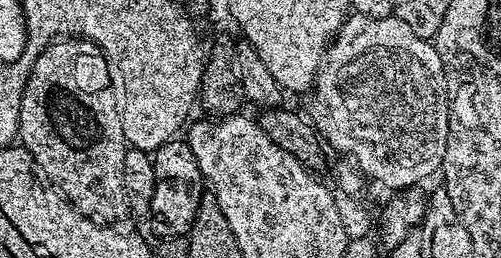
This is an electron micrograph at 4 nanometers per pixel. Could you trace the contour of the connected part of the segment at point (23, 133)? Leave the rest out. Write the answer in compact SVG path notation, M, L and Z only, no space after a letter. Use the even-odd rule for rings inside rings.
M57 39L36 57L20 100L19 144L31 153L35 168L58 187L68 204L93 219L107 218L104 216L124 199L122 163L130 146L122 131L121 106L117 90L112 90L112 81L114 85L108 59L93 41Z

